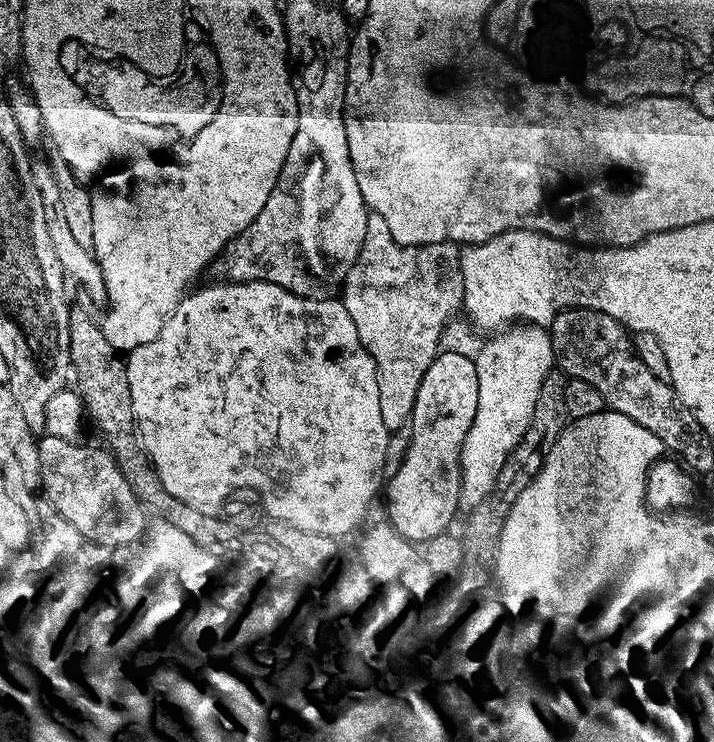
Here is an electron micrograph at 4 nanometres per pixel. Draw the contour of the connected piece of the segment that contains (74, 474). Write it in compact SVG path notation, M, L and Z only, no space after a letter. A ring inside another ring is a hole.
M47 434L41 435L38 440L40 487L50 503L58 510L58 514L62 514L62 518L66 518L72 526L78 529L78 534L98 542L109 550L124 547L127 549L135 545L144 535L150 523L149 513L134 494L130 482L126 482L122 470L108 448L104 446L87 448L86 444L84 442L71 444L62 438L54 438Z

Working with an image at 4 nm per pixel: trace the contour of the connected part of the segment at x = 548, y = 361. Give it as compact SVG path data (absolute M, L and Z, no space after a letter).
M516 322L485 340L488 341L474 352L478 370L478 408L474 410L474 422L470 422L470 430L466 430L460 451L460 503L468 510L478 506L496 489L498 474L502 474L506 458L510 458L514 446L518 446L530 426L542 378L553 371L556 363L549 329L538 324Z

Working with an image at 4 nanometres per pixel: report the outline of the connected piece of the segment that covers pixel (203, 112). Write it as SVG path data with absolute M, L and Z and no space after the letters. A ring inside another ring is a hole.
M72 42L66 48L66 67L75 84L84 91L98 98L112 112L120 112L120 116L133 116L134 120L152 120L152 124L172 124L180 128L180 132L196 132L208 116L212 116L212 92L132 92L132 75L134 69L128 60L95 60L95 47L83 42Z

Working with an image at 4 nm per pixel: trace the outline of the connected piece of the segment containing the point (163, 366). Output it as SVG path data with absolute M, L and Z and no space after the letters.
M261 280L242 282L241 284L235 282L219 283L212 284L209 288L197 287L195 290L189 291L184 299L181 300L180 305L174 310L174 314L170 314L166 326L162 326L162 334L158 334L158 338L154 338L154 342L146 342L146 346L138 346L133 352L127 353L126 356L128 377L130 378L130 402L132 403L134 418L136 419L136 431L140 434L140 443L143 444L144 452L148 459L152 461L162 486L166 486L166 490L170 494L174 494L174 498L186 502L186 506L194 506L194 510L202 510L202 514L210 514L211 516L217 515L223 509L224 503L228 501L234 490L249 488L250 490L258 490L258 494L262 494L265 513L271 519L290 522L290 526L299 526L302 530L311 530L314 534L326 534L333 538L341 538L340 536L354 531L356 527L359 529L361 527L360 519L367 514L368 507L372 504L372 499L379 492L381 495L382 485L386 480L384 463L386 462L386 450L388 449L390 433L386 422L382 422L382 409L378 403L378 374L374 366L374 358L370 358L366 346L362 346L362 338L358 338L358 329L354 327L354 318L350 318L350 314L346 314L346 306L343 299L340 298L325 298L323 300L306 298L305 296L294 294L282 286L274 286L270 282L262 282Z

